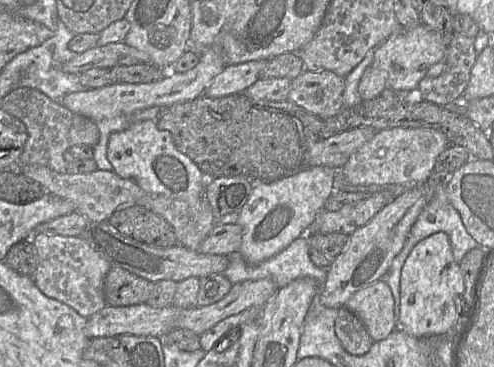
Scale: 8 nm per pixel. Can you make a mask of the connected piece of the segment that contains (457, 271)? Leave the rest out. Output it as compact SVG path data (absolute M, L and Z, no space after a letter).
M437 232L421 240L412 249L401 271L400 322L402 330L419 339L432 335L447 335L456 326L461 315L461 299L464 291L464 277L460 263L454 259L449 236L445 232Z

